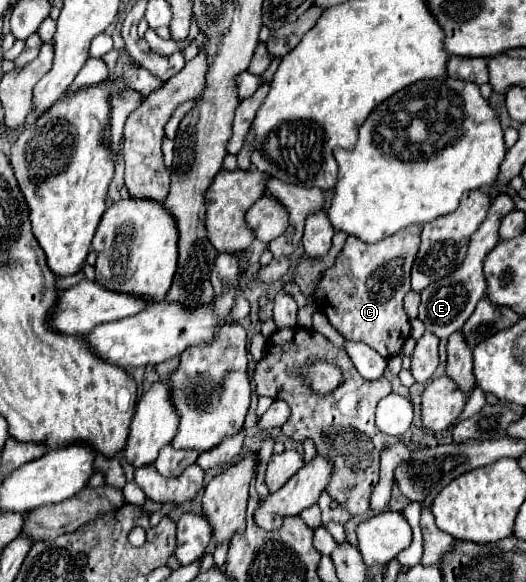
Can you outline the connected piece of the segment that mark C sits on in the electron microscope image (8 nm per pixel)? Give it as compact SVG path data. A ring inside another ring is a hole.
M413 225L371 245L347 237L335 265L321 275L313 293L315 307L327 315L329 323L343 337L365 341L385 359L395 357L411 333L409 317L403 311L403 297L411 289L409 271L419 249L419 235L421 229Z

